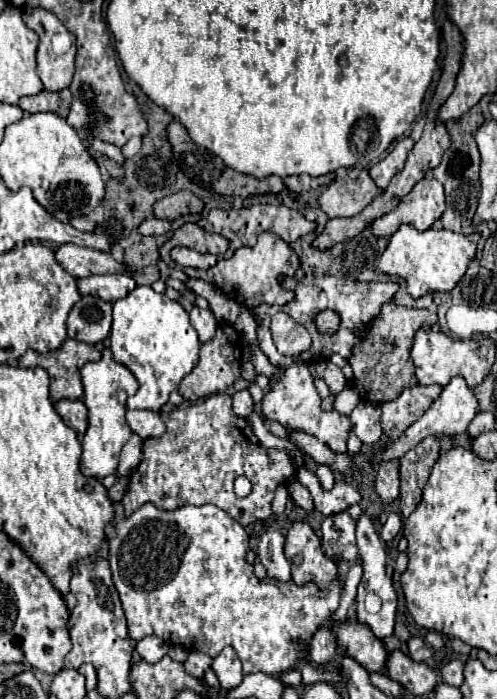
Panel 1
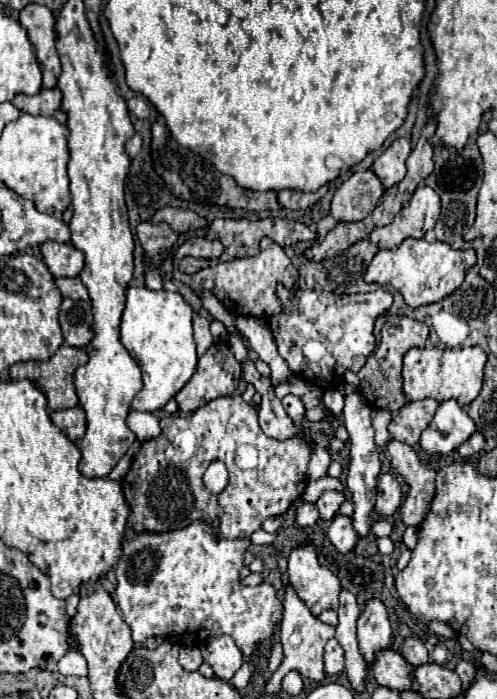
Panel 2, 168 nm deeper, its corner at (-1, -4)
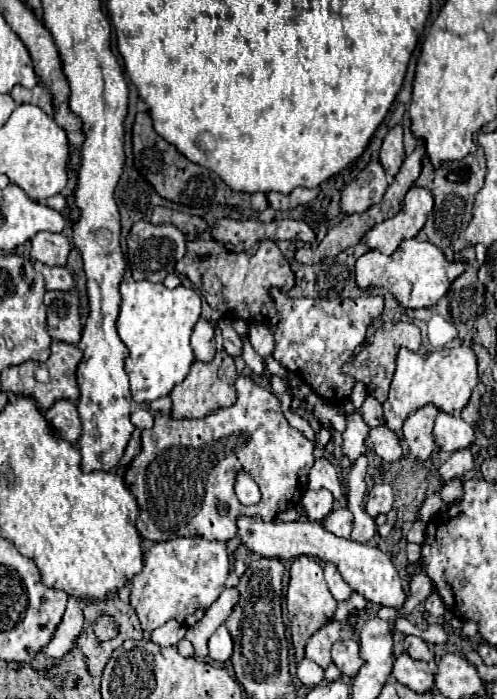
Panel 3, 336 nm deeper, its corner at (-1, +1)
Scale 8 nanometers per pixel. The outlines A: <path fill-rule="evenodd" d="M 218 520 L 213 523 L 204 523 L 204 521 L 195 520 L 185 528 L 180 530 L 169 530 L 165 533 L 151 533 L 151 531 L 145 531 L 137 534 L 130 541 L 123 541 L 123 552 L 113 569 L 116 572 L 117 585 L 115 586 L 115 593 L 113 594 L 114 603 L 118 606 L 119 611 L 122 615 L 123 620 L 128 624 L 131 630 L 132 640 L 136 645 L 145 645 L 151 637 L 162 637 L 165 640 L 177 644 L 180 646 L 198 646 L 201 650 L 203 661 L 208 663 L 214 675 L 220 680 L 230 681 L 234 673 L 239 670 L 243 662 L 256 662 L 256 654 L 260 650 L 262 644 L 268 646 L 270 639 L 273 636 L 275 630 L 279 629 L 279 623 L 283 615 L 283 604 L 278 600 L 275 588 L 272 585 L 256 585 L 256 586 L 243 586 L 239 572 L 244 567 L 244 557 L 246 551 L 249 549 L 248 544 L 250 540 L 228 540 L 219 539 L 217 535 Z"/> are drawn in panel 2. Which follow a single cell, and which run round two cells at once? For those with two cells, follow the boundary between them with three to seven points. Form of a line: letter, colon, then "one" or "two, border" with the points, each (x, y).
A: two, border (198, 646), (208, 637), (225, 633), (240, 650), (244, 661)

